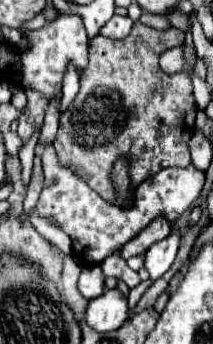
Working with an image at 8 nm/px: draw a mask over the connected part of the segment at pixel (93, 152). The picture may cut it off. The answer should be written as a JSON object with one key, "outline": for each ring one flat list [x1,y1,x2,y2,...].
{"outline":[[141,21,133,25,125,39,97,35,91,41,89,65,81,73,79,93,61,115,55,149,59,159,77,171,87,181,87,185,93,187,111,205,117,205,111,171,115,161,121,157,129,161,129,169,133,173,133,199,137,185,161,169,189,167,187,143,193,135,197,113,193,85,189,75,167,75,159,67,159,55,171,47,181,45,183,41,185,33,175,27,157,31,143,25]]}

